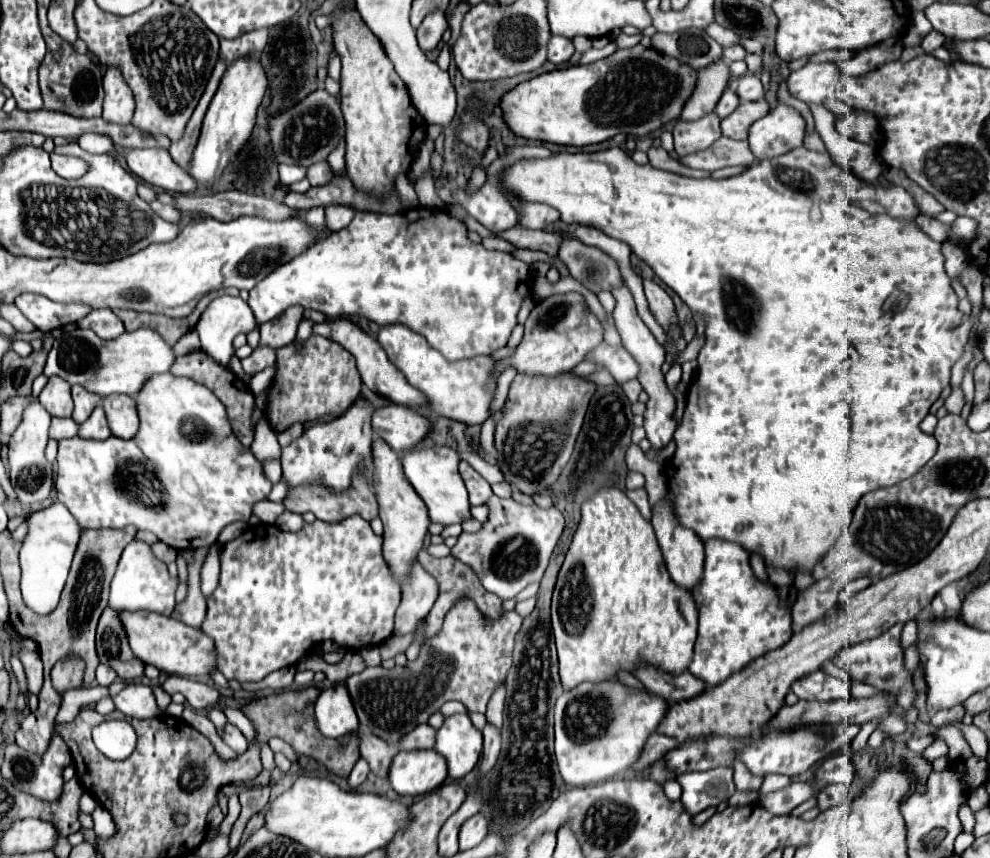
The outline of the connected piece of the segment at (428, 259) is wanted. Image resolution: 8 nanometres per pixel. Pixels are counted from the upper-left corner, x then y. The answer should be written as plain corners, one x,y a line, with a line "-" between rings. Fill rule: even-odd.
413,208
395,216
357,212
347,228
331,232
289,264
279,266
249,292
247,302
257,324
275,320
289,306
299,304
325,314
327,320
357,314
379,326
407,324
411,330
425,336
447,360
463,360
503,348
517,326
517,312
523,298
531,294
527,288
531,270
525,262
507,252
485,250
481,244
471,242
465,226
447,212
433,212
435,210
429,208

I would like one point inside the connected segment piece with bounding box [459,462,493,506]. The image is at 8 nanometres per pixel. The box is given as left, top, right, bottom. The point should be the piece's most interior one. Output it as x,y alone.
479,490

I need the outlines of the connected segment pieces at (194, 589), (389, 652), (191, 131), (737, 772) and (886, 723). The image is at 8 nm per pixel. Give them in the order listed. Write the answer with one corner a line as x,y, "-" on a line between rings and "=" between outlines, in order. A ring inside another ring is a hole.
195,584
189,586
185,602
183,604
177,604
175,606
175,612
171,616
177,618
179,622
187,624
187,626
201,628
201,624
205,622
205,616
207,616
207,600
201,594
199,586
195,586
=
393,634
391,638
387,638
387,640
379,646
381,658
383,658
383,660
395,658
397,654
405,652
405,650
413,644
413,640
415,640
415,634
413,634
413,636
395,636
395,634
=
219,62
219,64
215,66
215,70
213,70
213,74
211,74
211,78
209,78
209,84
207,84
207,88
205,88
205,92
203,92
203,96
201,96
201,100
199,100
199,104
197,104
197,108
195,108
191,120
187,122
187,128
185,128
181,140
177,140
175,144
171,142
171,146
169,146
171,158
173,158
181,168
187,168
187,164
189,164
189,160
191,160
193,148
195,148
197,138
199,138
199,130
201,130
203,116
205,116
205,112
207,112
207,106
209,106
211,98
213,98
215,92
217,92
217,86
219,86
219,82
221,82
221,76
223,76
225,68
227,68
225,62
=
734,762
734,783
739,792
756,791
761,788
761,776
753,776
741,762
=
889,714
881,720
881,730
888,737
904,733
907,730
907,725
903,716

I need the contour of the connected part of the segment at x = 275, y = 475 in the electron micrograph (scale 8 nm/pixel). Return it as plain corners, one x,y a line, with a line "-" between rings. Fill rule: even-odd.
263,460
263,474
273,482
277,484
281,480
281,462
279,460

